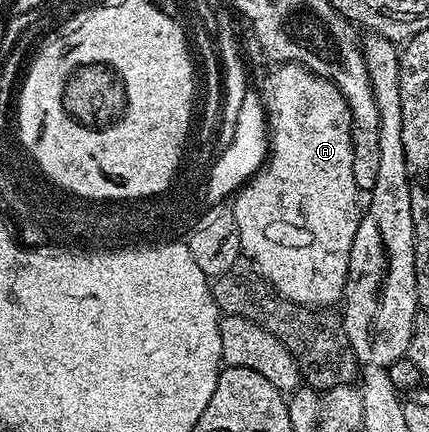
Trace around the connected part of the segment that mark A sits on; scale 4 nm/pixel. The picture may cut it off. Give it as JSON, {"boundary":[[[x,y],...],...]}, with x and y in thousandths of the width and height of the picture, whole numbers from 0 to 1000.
{"boundary":[[[646,146],[643,157],[615,185],[615,197],[601,204],[608,236],[615,241],[618,273],[625,301],[625,354],[620,387],[597,398],[583,421],[569,426],[536,479],[545,505],[555,514],[555,551],[559,553],[562,586],[583,604],[590,620],[669,694],[688,704],[716,704],[730,718],[755,718],[795,692],[802,681],[802,655],[811,641],[816,616],[816,569],[825,569],[825,542],[834,532],[844,486],[830,465],[834,438],[825,421],[825,356],[821,354],[821,250],[816,234],[795,218],[783,194],[772,194],[760,181],[732,171],[704,148]]]}

